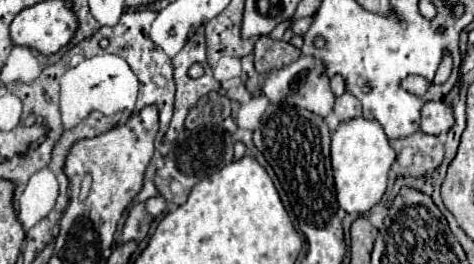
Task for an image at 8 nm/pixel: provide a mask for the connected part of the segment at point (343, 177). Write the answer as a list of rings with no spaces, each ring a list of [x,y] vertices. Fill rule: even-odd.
[[[365,117],[341,121],[331,135],[331,167],[339,207],[347,213],[365,213],[377,205],[387,189],[387,175],[393,161],[395,151],[391,149],[379,121]]]

